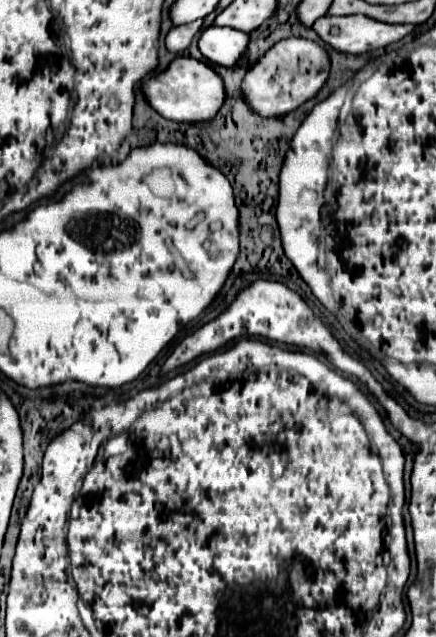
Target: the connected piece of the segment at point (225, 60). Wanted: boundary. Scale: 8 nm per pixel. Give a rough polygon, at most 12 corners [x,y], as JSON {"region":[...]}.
{"region":[[207,27],[199,51],[217,65],[233,65],[249,37],[233,27]]}

